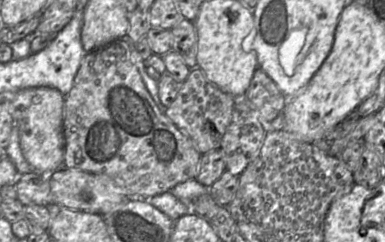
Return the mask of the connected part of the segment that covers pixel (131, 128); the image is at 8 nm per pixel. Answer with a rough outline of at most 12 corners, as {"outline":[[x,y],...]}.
{"outline":[[126,37],[87,53],[64,99],[64,167],[129,199],[196,179]]}

